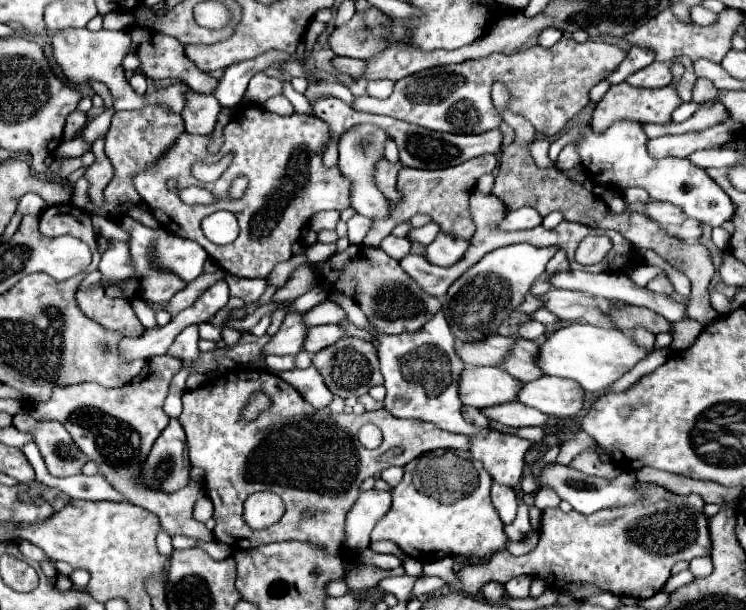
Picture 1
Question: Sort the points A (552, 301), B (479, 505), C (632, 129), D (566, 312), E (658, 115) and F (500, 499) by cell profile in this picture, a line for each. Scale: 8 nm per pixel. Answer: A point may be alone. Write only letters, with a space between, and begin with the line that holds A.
A D
B
C
E
F

